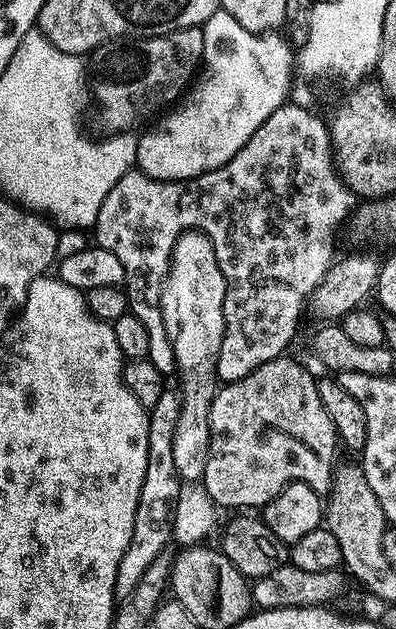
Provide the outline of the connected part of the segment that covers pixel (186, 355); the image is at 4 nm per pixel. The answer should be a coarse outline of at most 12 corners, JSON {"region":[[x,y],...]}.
{"region":[[179,234],[160,313],[182,381],[172,460],[201,479],[220,389],[224,272]]}

